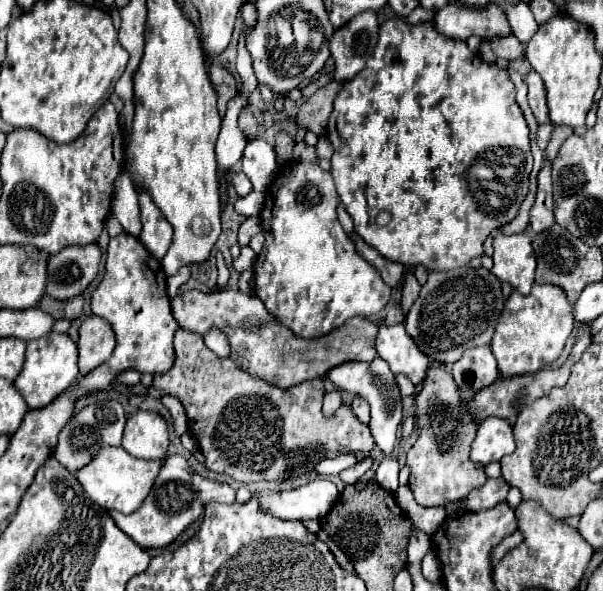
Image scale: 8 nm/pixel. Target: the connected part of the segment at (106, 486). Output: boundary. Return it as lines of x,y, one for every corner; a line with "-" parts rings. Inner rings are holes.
103,447
103,451
97,451
95,459
87,463
87,467
81,467
81,471
75,473
77,481
83,485
83,491
91,501
105,509
117,509
121,513
135,511
147,493
151,491
151,485
155,477
159,475
163,461
143,461
137,457
131,457
123,447

